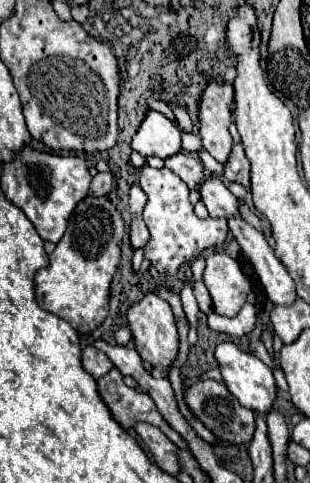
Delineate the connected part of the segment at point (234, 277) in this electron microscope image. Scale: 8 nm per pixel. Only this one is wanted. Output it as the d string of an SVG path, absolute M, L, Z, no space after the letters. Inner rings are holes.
M226 253L208 255L202 281L212 297L214 313L236 317L250 293L250 281L244 277L238 261Z

